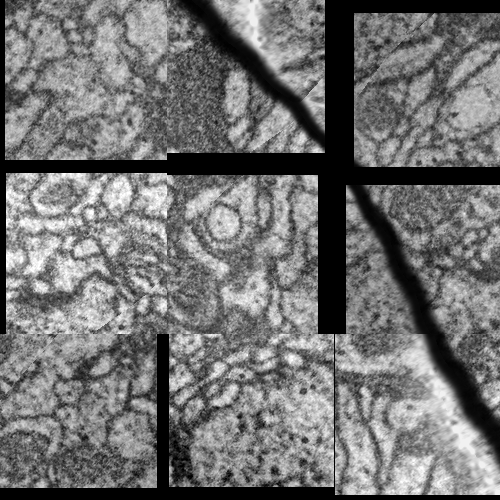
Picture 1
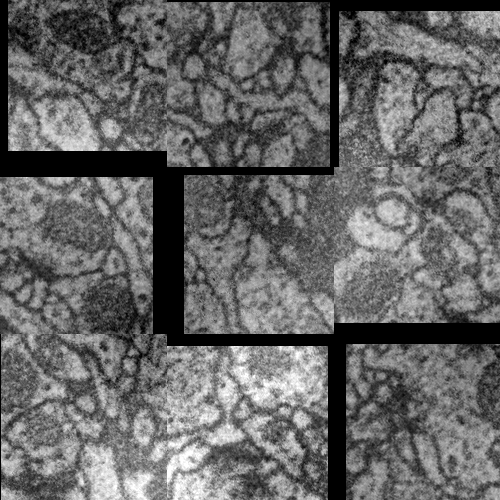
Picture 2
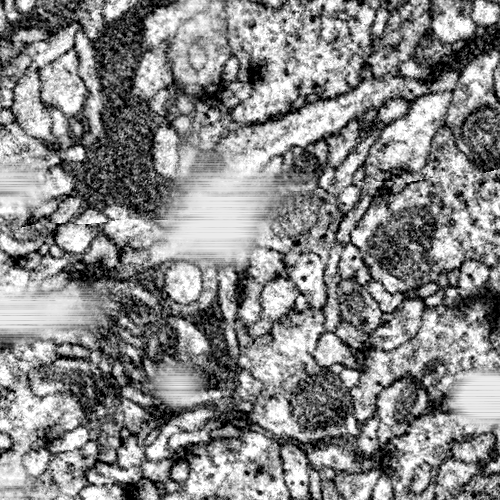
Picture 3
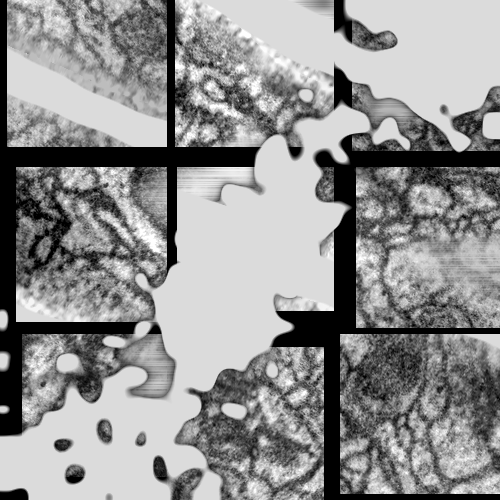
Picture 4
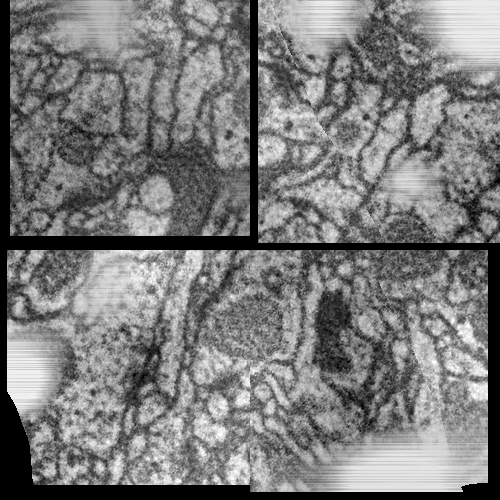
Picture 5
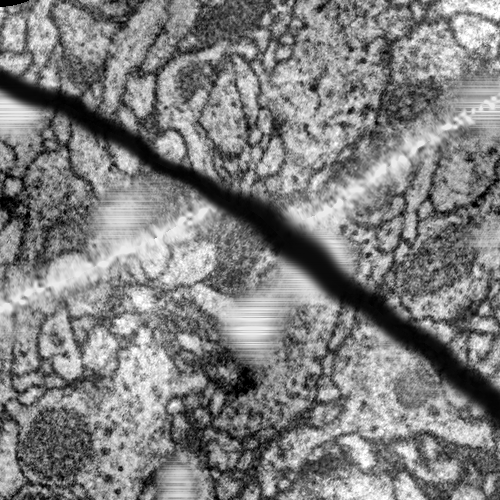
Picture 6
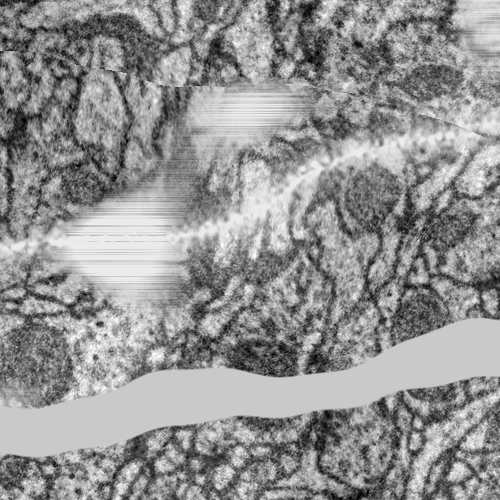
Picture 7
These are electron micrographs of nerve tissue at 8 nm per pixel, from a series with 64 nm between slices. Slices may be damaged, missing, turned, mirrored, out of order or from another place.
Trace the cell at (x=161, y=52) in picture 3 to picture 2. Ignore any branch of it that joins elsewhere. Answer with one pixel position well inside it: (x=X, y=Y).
(x=324, y=86)

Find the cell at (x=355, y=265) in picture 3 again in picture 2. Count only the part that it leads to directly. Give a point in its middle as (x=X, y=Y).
(x=113, y=266)

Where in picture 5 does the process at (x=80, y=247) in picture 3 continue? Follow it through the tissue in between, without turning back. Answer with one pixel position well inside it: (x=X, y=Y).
(x=157, y=193)

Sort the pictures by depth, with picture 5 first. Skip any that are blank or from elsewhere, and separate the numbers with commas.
5, 4, 7, 2, 6, 1, 3

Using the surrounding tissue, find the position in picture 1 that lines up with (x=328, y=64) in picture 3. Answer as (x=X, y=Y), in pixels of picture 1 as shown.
(x=389, y=33)

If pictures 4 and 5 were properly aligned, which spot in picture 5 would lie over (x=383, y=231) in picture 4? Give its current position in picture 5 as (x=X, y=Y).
(x=123, y=53)

